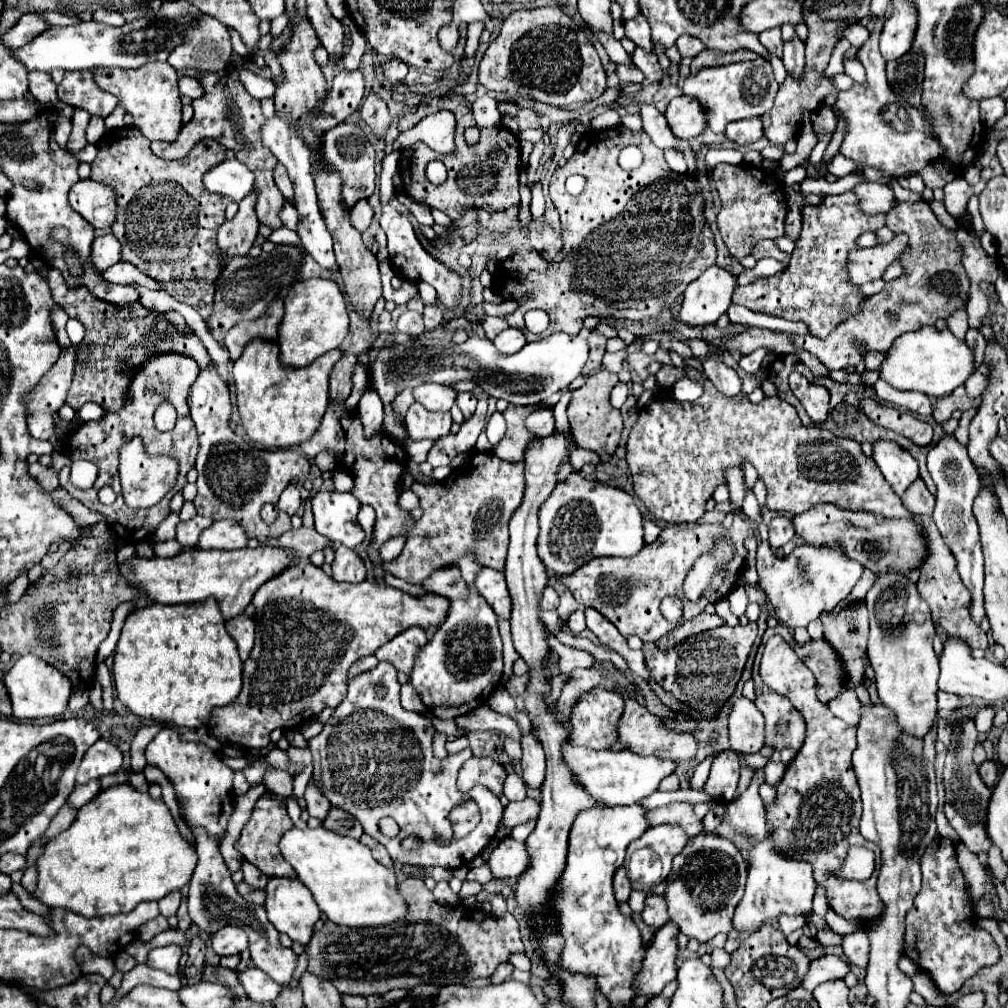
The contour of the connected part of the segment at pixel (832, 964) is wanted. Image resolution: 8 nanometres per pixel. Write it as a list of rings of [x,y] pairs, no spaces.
[[[823,955],[819,959],[813,959],[807,971],[807,977],[803,977],[803,989],[813,991],[817,985],[829,981],[829,979],[843,979],[849,973],[849,965],[837,957],[837,955]]]

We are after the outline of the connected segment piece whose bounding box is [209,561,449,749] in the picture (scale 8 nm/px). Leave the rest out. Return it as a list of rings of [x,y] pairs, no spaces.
[[[299,561],[281,575],[263,583],[253,597],[253,605],[257,635],[261,629],[267,629],[267,639],[263,647],[253,649],[251,657],[243,663],[243,691],[233,703],[213,709],[209,727],[221,743],[237,743],[245,749],[265,749],[273,729],[301,727],[325,707],[337,707],[347,693],[347,671],[357,659],[373,655],[383,643],[411,625],[421,625],[423,629],[429,625],[439,625],[447,615],[449,599],[441,595],[413,597],[401,589],[381,587],[369,581],[361,581],[357,585],[333,583],[323,569],[315,567],[313,563]]]

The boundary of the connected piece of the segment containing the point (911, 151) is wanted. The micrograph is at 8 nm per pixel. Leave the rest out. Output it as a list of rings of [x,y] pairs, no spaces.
[[[879,23],[879,25],[875,27],[875,31],[871,33],[871,37],[869,37],[869,39],[865,41],[865,45],[857,51],[857,59],[863,63],[863,67],[865,67],[865,71],[867,71],[867,81],[865,81],[863,85],[857,85],[857,83],[855,83],[849,91],[839,91],[839,95],[837,95],[835,107],[837,107],[839,115],[843,117],[843,121],[845,121],[845,125],[847,125],[847,133],[845,133],[843,141],[841,141],[839,153],[845,155],[845,157],[849,157],[851,161],[855,161],[855,163],[861,165],[861,167],[875,167],[875,169],[887,173],[889,177],[901,177],[901,175],[907,175],[907,173],[917,173],[917,171],[921,171],[929,161],[935,161],[937,157],[941,157],[941,155],[943,155],[943,149],[941,149],[941,145],[939,145],[939,141],[935,139],[933,133],[931,133],[931,137],[925,135],[925,125],[923,125],[923,121],[929,121],[927,115],[925,115],[925,113],[919,113],[919,109],[907,105],[905,101],[899,103],[899,99],[897,99],[897,97],[893,95],[893,91],[891,91],[889,81],[887,81],[887,77],[885,77],[885,59],[881,57],[879,45],[877,45],[879,33],[881,33],[881,25],[883,25],[883,23]]]

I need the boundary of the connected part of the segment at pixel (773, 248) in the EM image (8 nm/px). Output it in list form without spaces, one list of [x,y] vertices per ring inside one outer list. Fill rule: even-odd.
[[[759,241],[759,243],[753,247],[751,255],[753,255],[755,259],[773,257],[773,259],[777,259],[777,261],[781,261],[781,263],[789,263],[789,255],[783,253],[781,249],[777,249],[777,245],[775,245],[773,241]]]

